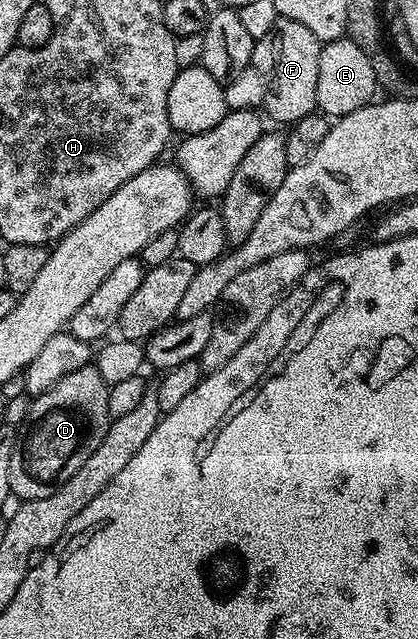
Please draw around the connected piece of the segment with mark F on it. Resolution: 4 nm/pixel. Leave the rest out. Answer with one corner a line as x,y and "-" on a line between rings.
278,18
277,24
253,44
252,67
263,77
263,111
277,123
288,125
317,111
315,88
319,86
319,53
323,44
299,21

